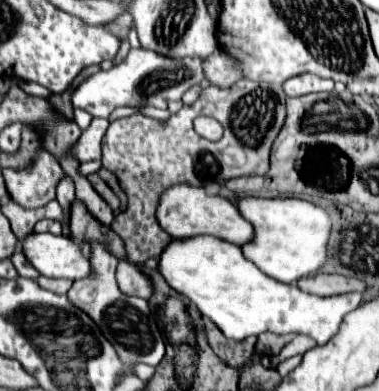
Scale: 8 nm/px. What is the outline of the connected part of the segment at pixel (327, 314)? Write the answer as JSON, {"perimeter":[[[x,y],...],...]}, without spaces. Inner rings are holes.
{"perimeter":[[[197,235],[189,239],[173,239],[159,257],[157,271],[163,275],[163,279],[181,295],[185,295],[191,303],[197,305],[201,315],[213,319],[217,327],[225,333],[229,339],[245,339],[251,335],[261,335],[265,331],[271,333],[301,333],[313,337],[319,345],[325,345],[337,331],[343,321],[343,317],[357,309],[361,305],[361,293],[345,293],[337,297],[315,297],[309,293],[303,293],[295,283],[287,285],[281,281],[275,281],[261,273],[251,261],[247,261],[241,253],[241,247],[231,245],[227,241],[221,241],[211,235]]]}

